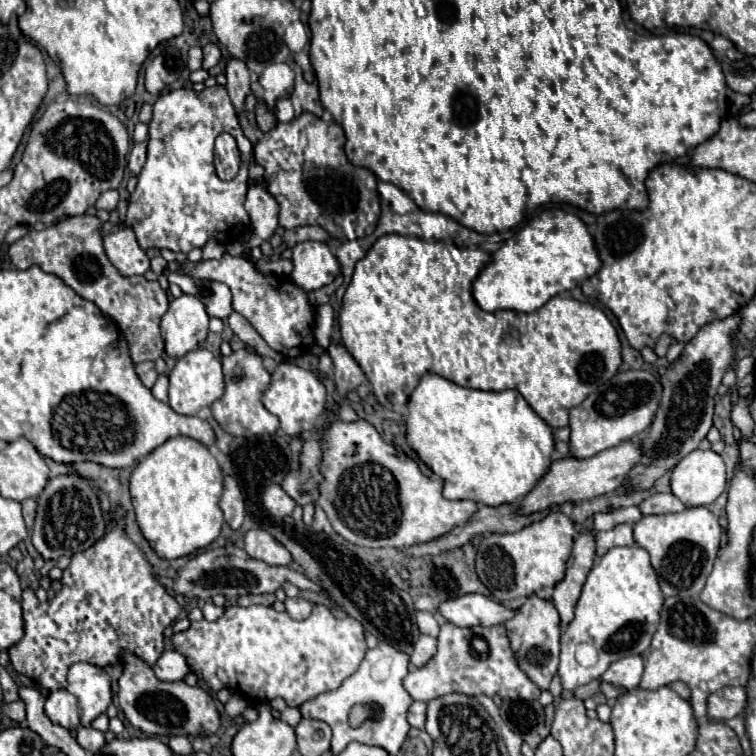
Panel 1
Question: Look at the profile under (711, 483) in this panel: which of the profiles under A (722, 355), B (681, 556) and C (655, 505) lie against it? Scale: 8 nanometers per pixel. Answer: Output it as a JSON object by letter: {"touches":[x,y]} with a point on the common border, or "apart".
{"A":{"touches":[683,457]},"B":{"touches":[698,505]},"C":{"touches":[678,498]}}

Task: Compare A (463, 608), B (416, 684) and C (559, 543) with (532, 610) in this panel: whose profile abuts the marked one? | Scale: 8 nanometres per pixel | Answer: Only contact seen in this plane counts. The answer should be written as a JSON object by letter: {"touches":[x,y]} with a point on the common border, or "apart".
{"A":{"touches":[512,616]},"B":{"touches":[517,661]},"C":{"touches":[527,597]}}

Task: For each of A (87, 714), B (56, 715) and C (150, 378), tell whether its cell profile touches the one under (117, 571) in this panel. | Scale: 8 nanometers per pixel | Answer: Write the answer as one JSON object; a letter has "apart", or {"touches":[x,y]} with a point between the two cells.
{"A":{"touches":[80,661]},"B":{"touches":[56,690]},"C":"apart"}

